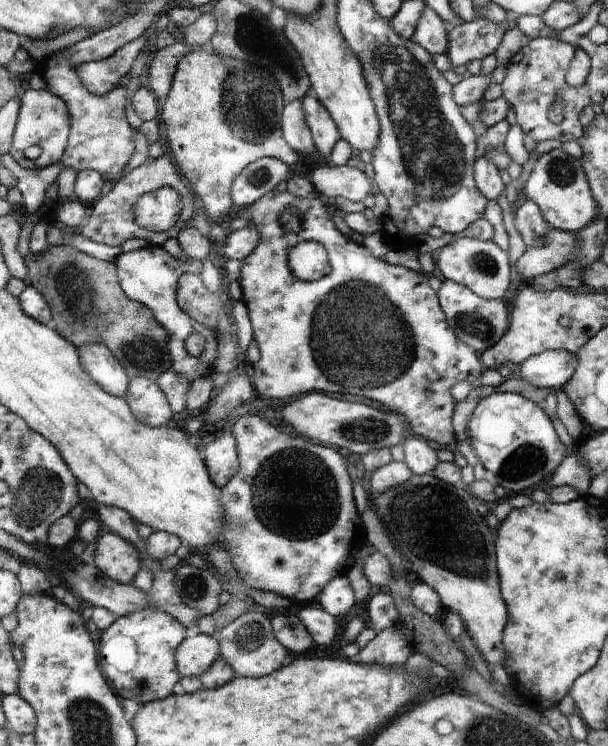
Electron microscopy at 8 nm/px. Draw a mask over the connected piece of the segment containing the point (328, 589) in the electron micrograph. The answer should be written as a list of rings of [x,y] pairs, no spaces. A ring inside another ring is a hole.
[[[337,576],[322,589],[316,602],[336,618],[346,614],[356,602],[353,588],[347,576]]]

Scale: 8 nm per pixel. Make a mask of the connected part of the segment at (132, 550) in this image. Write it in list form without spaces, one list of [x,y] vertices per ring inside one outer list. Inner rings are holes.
[[[109,531],[99,536],[92,558],[101,571],[119,583],[131,583],[140,570],[139,550],[117,534]]]

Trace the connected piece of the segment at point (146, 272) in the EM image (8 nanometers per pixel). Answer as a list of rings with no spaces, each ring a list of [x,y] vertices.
[[[148,245],[146,248],[123,252],[115,260],[117,273],[120,278],[120,288],[125,295],[133,301],[138,301],[147,306],[153,316],[168,331],[168,349],[172,368],[176,369],[179,375],[185,376],[191,383],[197,378],[206,378],[207,375],[214,375],[217,378],[217,360],[221,356],[219,349],[222,342],[214,342],[214,350],[206,354],[206,358],[200,358],[188,354],[185,349],[185,342],[191,334],[202,334],[207,336],[209,331],[197,320],[186,314],[177,303],[177,286],[180,275],[192,273],[199,275],[202,270],[202,262],[195,260],[180,260],[172,257],[164,247]]]

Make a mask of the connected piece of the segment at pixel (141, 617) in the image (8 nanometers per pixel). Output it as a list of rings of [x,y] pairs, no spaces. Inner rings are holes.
[[[152,607],[125,617],[117,617],[100,638],[101,669],[106,678],[113,682],[114,690],[117,690],[122,698],[134,700],[134,681],[138,704],[167,698],[172,695],[174,684],[180,680],[176,672],[174,650],[190,633],[173,615]]]

